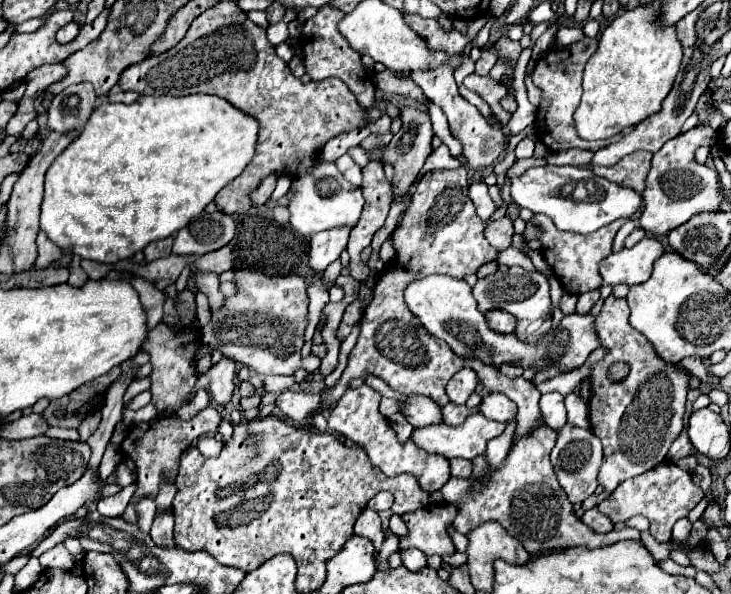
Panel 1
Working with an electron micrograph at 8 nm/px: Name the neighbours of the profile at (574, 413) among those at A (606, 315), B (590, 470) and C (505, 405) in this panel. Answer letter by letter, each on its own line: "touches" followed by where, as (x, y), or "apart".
A: touches (589, 415)
B: touches (577, 426)
C: apart

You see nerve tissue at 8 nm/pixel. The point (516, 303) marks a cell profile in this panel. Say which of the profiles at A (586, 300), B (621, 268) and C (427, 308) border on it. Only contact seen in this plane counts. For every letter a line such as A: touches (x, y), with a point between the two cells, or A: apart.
A: apart
B: apart
C: touches (529, 341)

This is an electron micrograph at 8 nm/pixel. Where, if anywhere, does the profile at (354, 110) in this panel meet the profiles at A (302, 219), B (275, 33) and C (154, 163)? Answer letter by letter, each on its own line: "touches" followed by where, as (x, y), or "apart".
A: touches (310, 172)
B: touches (267, 38)
C: touches (233, 106)

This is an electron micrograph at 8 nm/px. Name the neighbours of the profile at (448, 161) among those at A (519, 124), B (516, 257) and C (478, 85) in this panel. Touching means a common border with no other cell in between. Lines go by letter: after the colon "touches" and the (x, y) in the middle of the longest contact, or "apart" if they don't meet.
A: apart
B: apart
C: apart

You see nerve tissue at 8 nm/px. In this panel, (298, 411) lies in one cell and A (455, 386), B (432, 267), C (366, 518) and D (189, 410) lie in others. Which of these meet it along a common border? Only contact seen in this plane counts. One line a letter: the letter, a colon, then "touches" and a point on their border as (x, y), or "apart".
A: apart
B: touches (313, 407)
C: apart
D: apart

